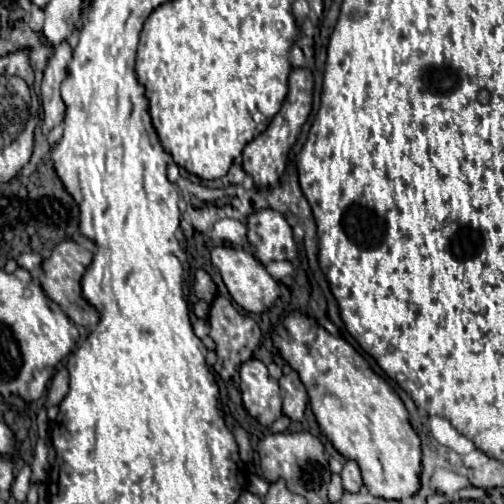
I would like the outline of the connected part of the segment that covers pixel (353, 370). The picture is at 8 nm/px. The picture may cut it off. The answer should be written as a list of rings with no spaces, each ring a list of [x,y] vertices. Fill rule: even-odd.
[[[293,311],[289,313],[281,327],[285,329],[285,335],[275,335],[275,347],[279,349],[281,357],[299,373],[307,393],[309,403],[313,409],[313,415],[319,423],[319,429],[327,437],[327,441],[345,457],[357,461],[361,469],[361,477],[365,487],[371,495],[383,497],[383,499],[403,499],[411,497],[419,489],[419,469],[421,469],[421,441],[415,431],[415,427],[409,421],[409,413],[403,405],[403,401],[397,397],[397,393],[381,379],[369,363],[359,355],[343,337],[335,337],[329,331],[325,331],[315,319]]]

